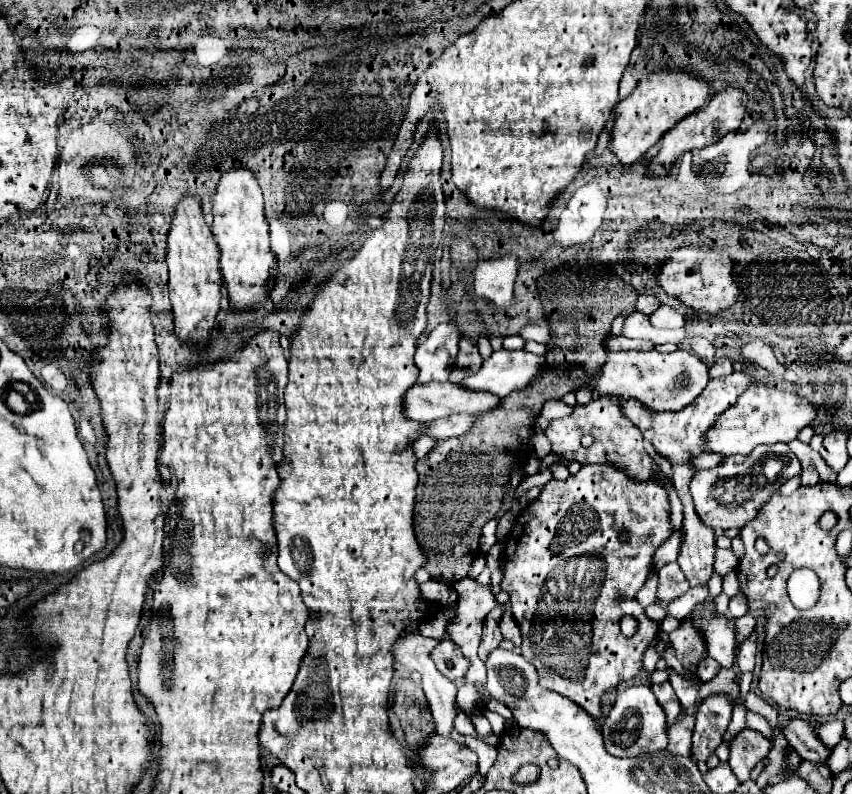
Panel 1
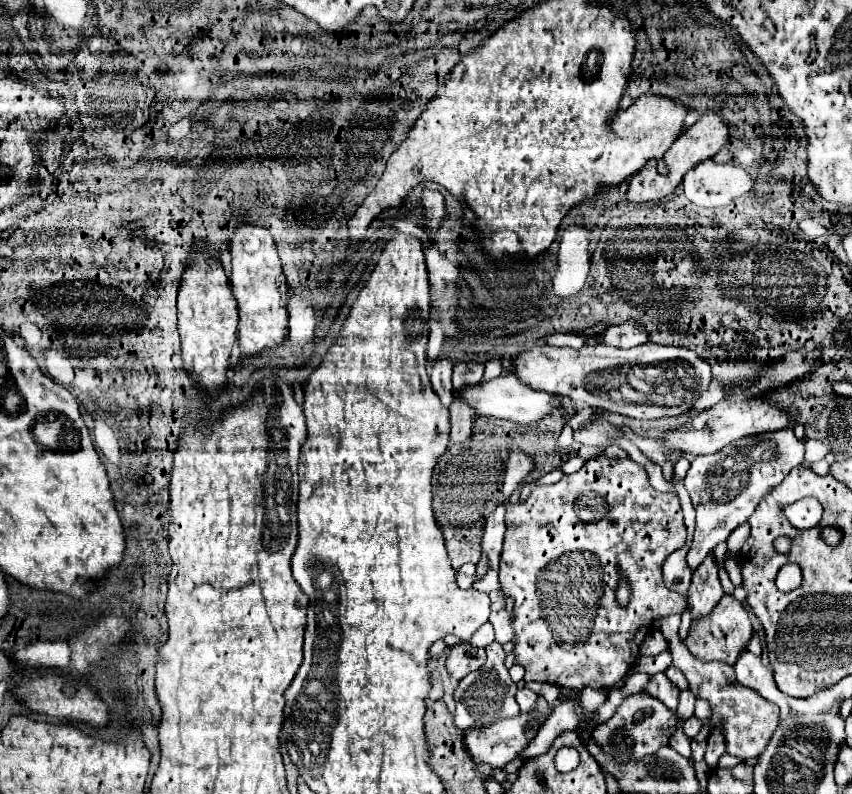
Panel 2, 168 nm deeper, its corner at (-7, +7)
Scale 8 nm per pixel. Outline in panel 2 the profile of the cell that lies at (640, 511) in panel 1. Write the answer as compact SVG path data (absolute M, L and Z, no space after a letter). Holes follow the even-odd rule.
M592 459L592 461L588 461L578 473L564 475L558 483L552 483L552 485L538 485L538 487L534 487L534 491L530 493L530 497L528 497L524 503L512 504L509 502L508 497L508 501L504 501L503 504L506 507L506 525L508 525L508 529L506 529L506 543L504 543L504 551L502 551L502 559L500 559L500 585L502 585L502 591L514 599L514 617L512 617L512 629L514 629L514 635L516 635L516 637L514 637L514 655L516 655L516 663L522 665L524 671L526 671L524 681L526 681L526 683L530 683L530 681L544 681L544 683L552 683L552 685L566 687L566 689L574 689L574 691L578 691L578 689L582 689L582 687L600 689L602 685L616 685L616 683L626 675L626 671L630 671L630 667L636 663L636 659L638 659L638 655L640 655L640 653L638 653L638 651L640 651L640 643L642 643L642 639L648 635L648 629L646 629L646 627L652 625L654 617L656 617L656 615L664 617L664 615L672 615L672 613L682 613L682 611L686 609L686 599L684 599L684 595L680 595L680 593L676 593L676 591L670 591L670 589L664 585L664 581L662 581L662 565L664 565L664 559L666 559L672 551L682 549L684 543L686 543L686 525L684 525L684 519L682 519L682 509L680 509L678 495L672 493L672 491L670 491L670 493L660 493L660 491L656 491L656 489L650 485L650 481L648 481L648 473L644 471L644 467L638 465L638 463L632 461L632 459ZM620 577L626 577L628 583L630 583L630 587L632 587L632 597L630 597L630 601L628 601L626 607L620 607L618 601L616 601L616 589L618 589ZM552 635L574 635L574 637L572 637L574 641L568 641L568 639L556 641Z

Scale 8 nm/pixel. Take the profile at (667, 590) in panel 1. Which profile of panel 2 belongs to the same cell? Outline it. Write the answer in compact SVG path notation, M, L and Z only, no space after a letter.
M792 427L764 433L758 443L754 435L748 437L746 443L738 441L712 455L698 455L684 479L686 491L690 493L696 509L696 531L692 547L686 555L690 569L696 569L718 543L726 541L730 533L754 513L754 507L758 507L762 495L770 491L770 487L776 487L794 467L802 463L802 459L804 443L794 437Z

